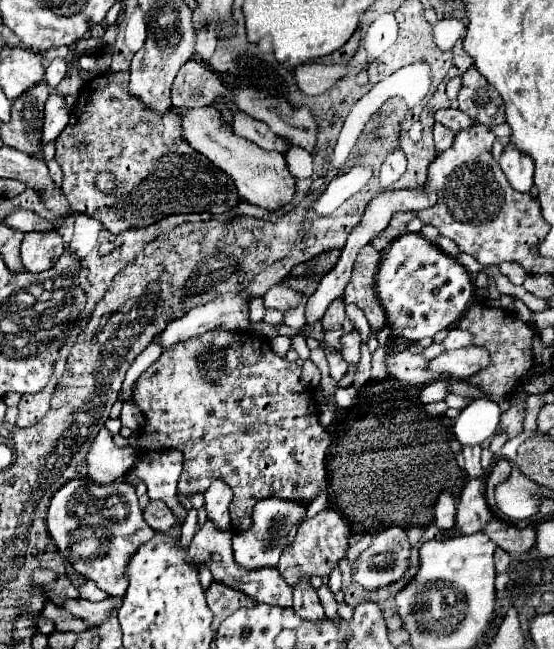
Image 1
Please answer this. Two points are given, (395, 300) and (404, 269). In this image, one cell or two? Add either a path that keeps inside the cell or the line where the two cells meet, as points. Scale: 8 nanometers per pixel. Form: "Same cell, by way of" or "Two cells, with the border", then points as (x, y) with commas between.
Same cell, by way of (394, 285)

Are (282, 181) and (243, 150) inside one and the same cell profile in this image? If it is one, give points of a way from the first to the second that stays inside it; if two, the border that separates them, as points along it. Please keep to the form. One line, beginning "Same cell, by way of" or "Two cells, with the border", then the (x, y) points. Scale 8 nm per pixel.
Same cell, by way of (261, 169)

